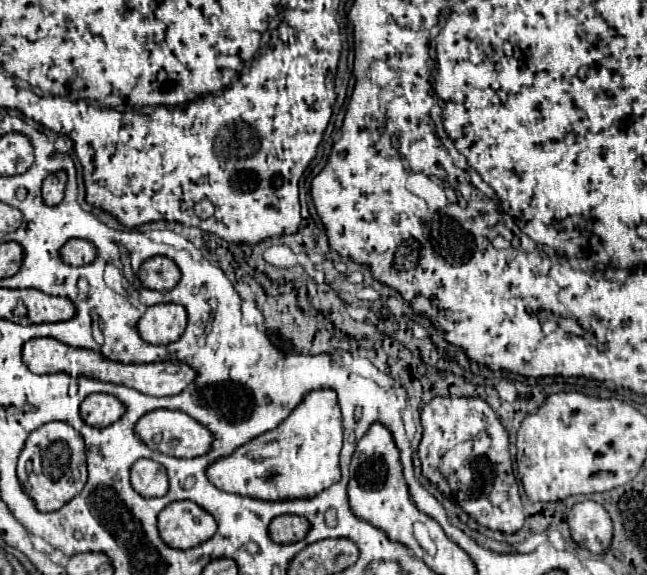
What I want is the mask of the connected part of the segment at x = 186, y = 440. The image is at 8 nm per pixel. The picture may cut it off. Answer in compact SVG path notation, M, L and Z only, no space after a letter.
M156 409L156 411L142 415L138 425L136 425L136 433L150 449L160 451L164 455L172 455L172 457L206 455L214 443L214 435L208 427L204 427L202 423L192 419L184 411L170 411L170 409Z

